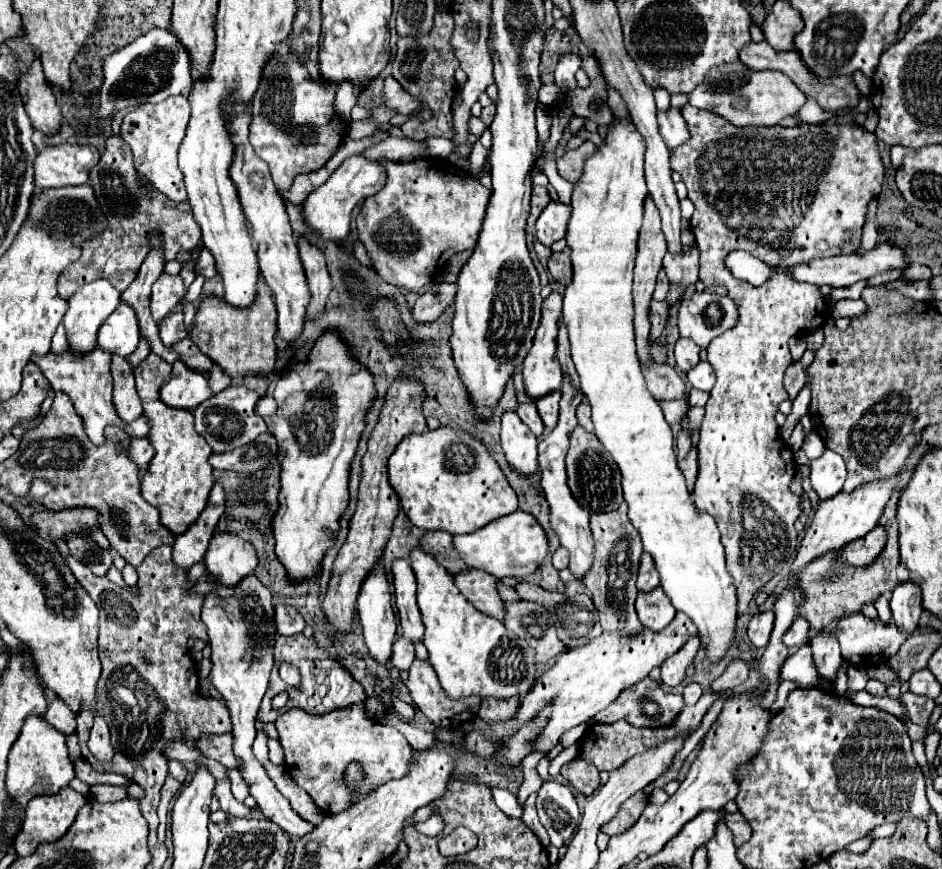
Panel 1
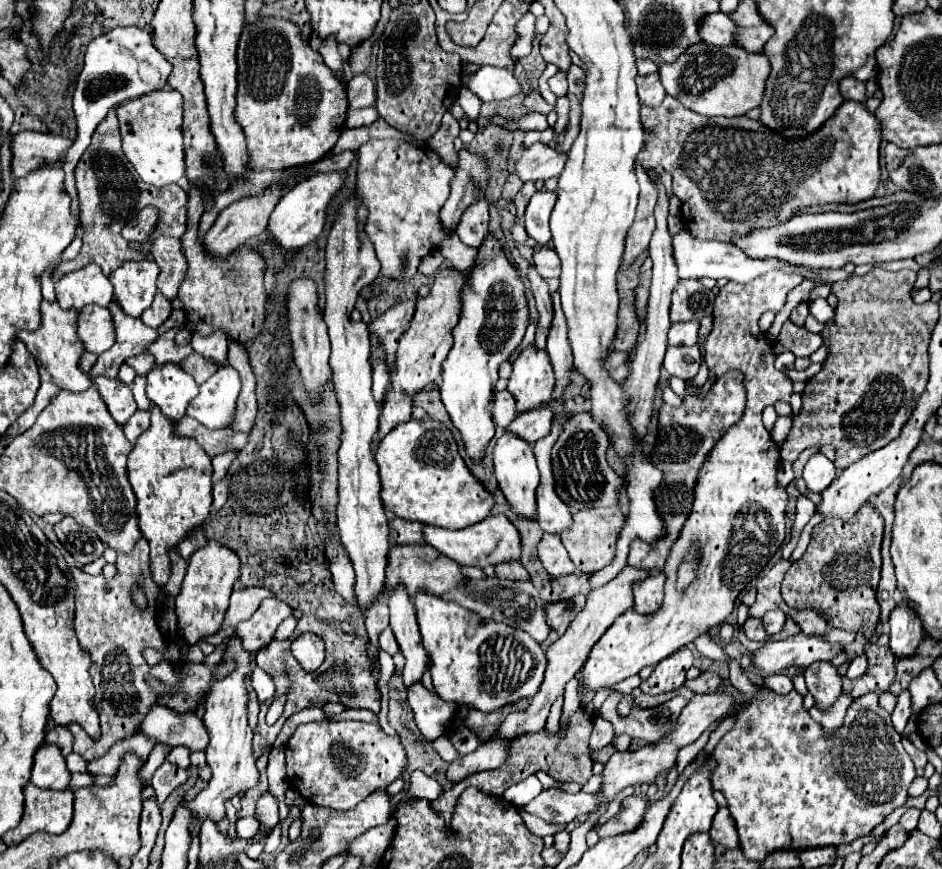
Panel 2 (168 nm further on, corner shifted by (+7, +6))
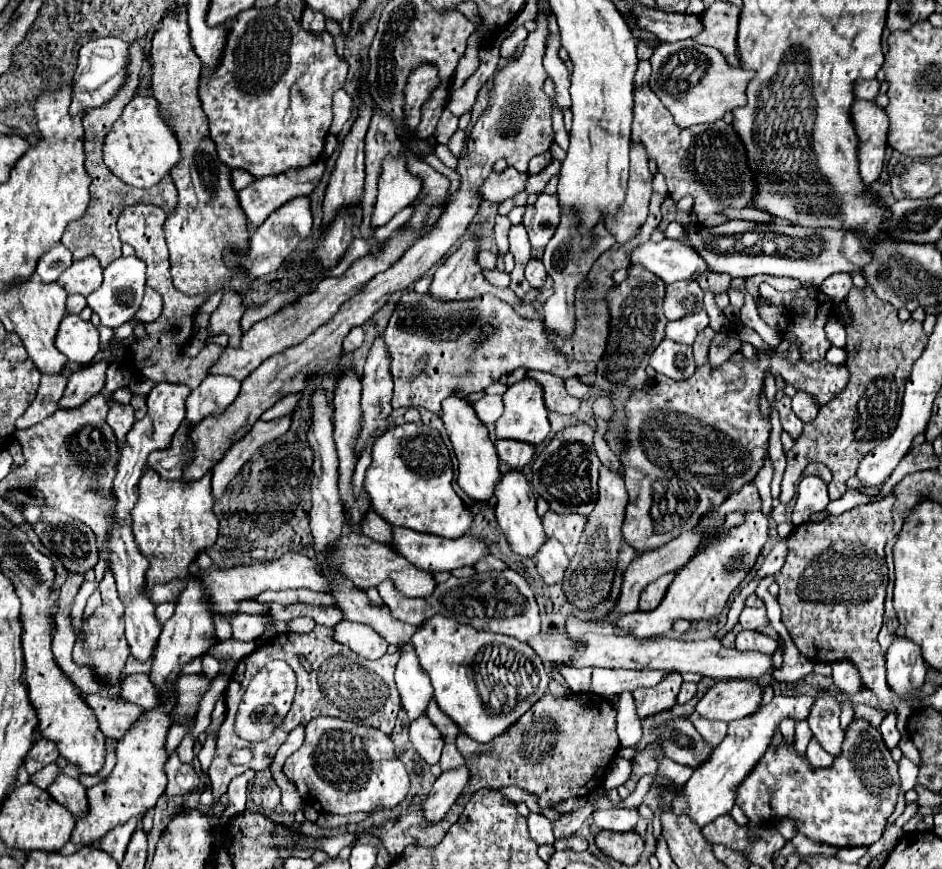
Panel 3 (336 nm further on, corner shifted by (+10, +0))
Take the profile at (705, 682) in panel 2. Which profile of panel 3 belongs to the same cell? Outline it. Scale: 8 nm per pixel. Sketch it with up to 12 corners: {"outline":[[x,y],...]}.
{"outline":[[683,683],[677,695],[679,705],[687,703],[695,693],[695,683]]}

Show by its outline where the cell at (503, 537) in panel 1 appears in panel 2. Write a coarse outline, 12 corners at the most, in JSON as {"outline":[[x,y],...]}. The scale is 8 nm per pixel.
{"outline":[[506,515],[458,531],[424,527],[426,543],[460,565],[520,561]]}

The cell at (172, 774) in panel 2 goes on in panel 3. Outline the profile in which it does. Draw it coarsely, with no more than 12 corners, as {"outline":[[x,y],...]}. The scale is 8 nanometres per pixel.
{"outline":[[177,751],[165,765],[167,797],[193,793],[201,783],[195,767]]}

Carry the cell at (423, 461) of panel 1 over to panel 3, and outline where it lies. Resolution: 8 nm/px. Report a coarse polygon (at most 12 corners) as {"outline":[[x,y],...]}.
{"outline":[[415,423],[373,443],[365,491],[389,525],[459,539],[473,517],[449,449]]}

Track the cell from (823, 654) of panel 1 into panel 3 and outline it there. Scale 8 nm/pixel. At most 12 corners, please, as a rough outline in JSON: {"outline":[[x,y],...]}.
{"outline":[[815,695],[807,719],[813,737],[831,755],[841,755],[837,697]]}

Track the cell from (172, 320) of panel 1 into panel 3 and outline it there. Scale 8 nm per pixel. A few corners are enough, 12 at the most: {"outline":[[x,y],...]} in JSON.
{"outline":[[145,287],[135,319],[155,321],[163,309],[161,295]]}

